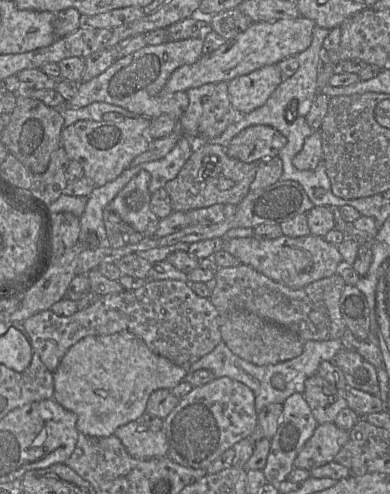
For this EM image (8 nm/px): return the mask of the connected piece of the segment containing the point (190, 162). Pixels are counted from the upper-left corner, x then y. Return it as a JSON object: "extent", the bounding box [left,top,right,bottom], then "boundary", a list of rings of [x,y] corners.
{"extent":[164,142,257,212],"boundary":[[[198,142],[176,178],[166,182],[164,188],[170,197],[173,211],[187,212],[219,203],[238,205],[249,193],[250,185],[255,178],[257,169],[257,162],[245,163],[233,159],[227,155],[223,146],[215,142]]]}

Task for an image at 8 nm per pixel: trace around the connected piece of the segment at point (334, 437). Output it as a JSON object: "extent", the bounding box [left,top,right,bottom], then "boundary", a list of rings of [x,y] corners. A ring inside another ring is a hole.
{"extent":[294,423,349,470],"boundary":[[[334,423],[318,424],[312,436],[307,440],[294,460],[294,468],[312,470],[334,461],[340,449],[348,442],[349,432],[339,429]]]}

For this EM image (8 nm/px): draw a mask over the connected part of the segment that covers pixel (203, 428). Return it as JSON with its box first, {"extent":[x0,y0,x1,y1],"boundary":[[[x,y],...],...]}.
{"extent":[162,377,257,469],"boundary":[[[230,377],[215,378],[194,387],[163,419],[162,431],[169,443],[167,457],[186,467],[206,469],[235,443],[249,437],[257,423],[253,391]]]}

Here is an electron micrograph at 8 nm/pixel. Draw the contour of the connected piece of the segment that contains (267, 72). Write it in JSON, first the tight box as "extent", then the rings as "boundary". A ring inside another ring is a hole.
{"extent":[228,64,282,115],"boundary":[[[277,64],[267,65],[228,82],[228,94],[239,115],[248,114],[263,106],[282,82]]]}

